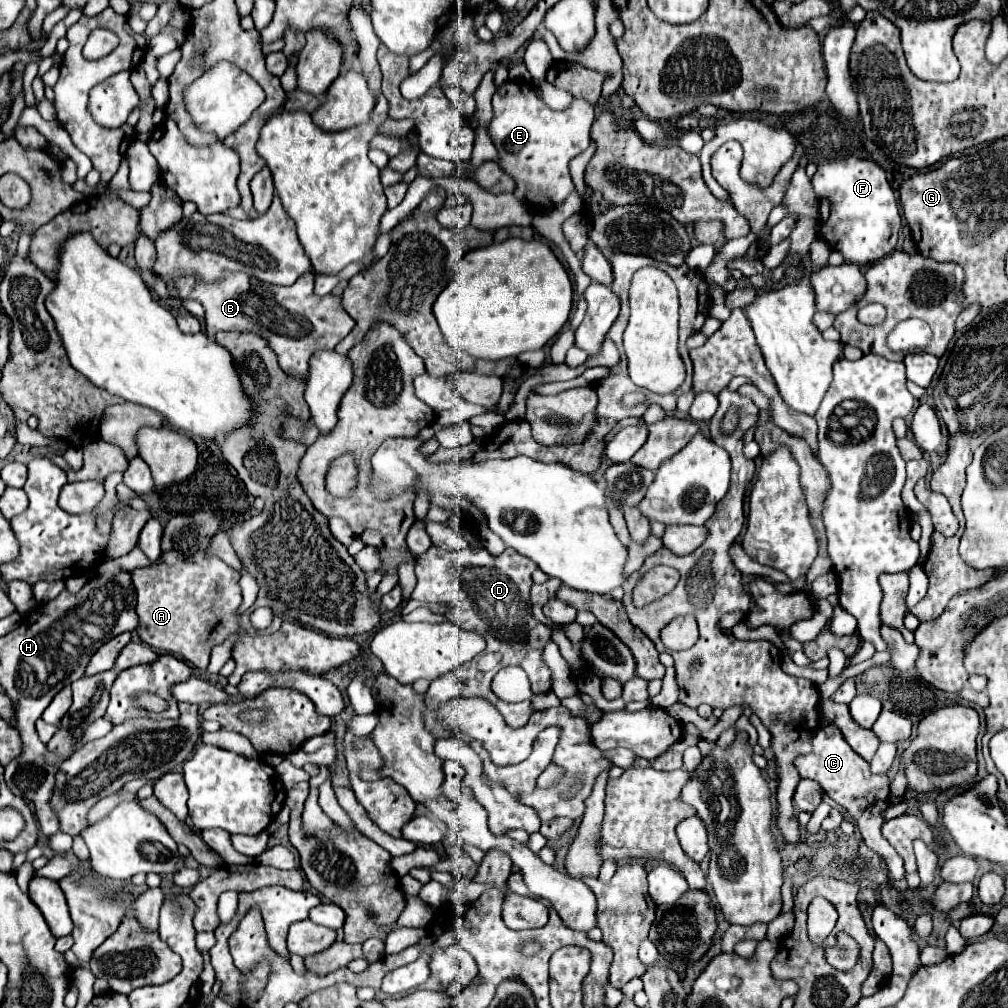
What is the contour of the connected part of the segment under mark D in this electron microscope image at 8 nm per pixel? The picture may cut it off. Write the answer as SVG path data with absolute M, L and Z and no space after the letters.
M431 547L417 559L415 565L417 587L413 591L413 599L423 603L447 603L451 607L447 613L449 621L479 633L487 641L485 651L457 671L463 681L461 695L489 699L511 725L523 725L529 719L533 713L531 701L501 701L491 691L491 681L499 669L509 665L523 667L529 675L533 695L547 693L553 685L551 669L543 661L543 649L551 641L553 627L537 621L529 605L529 591L533 585L531 573L535 569L537 565L517 551L491 555L485 547L465 547L463 551L443 551L439 547Z

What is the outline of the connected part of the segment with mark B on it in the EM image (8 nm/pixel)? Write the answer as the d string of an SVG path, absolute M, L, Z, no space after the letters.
M223 273L215 283L205 283L195 277L173 277L171 281L179 301L193 299L203 305L209 337L215 337L217 331L257 333L269 341L279 357L281 369L295 379L307 377L307 363L315 351L333 349L355 327L355 321L343 309L339 297L317 297L313 293L311 273L301 275L291 287L263 283L247 273Z

